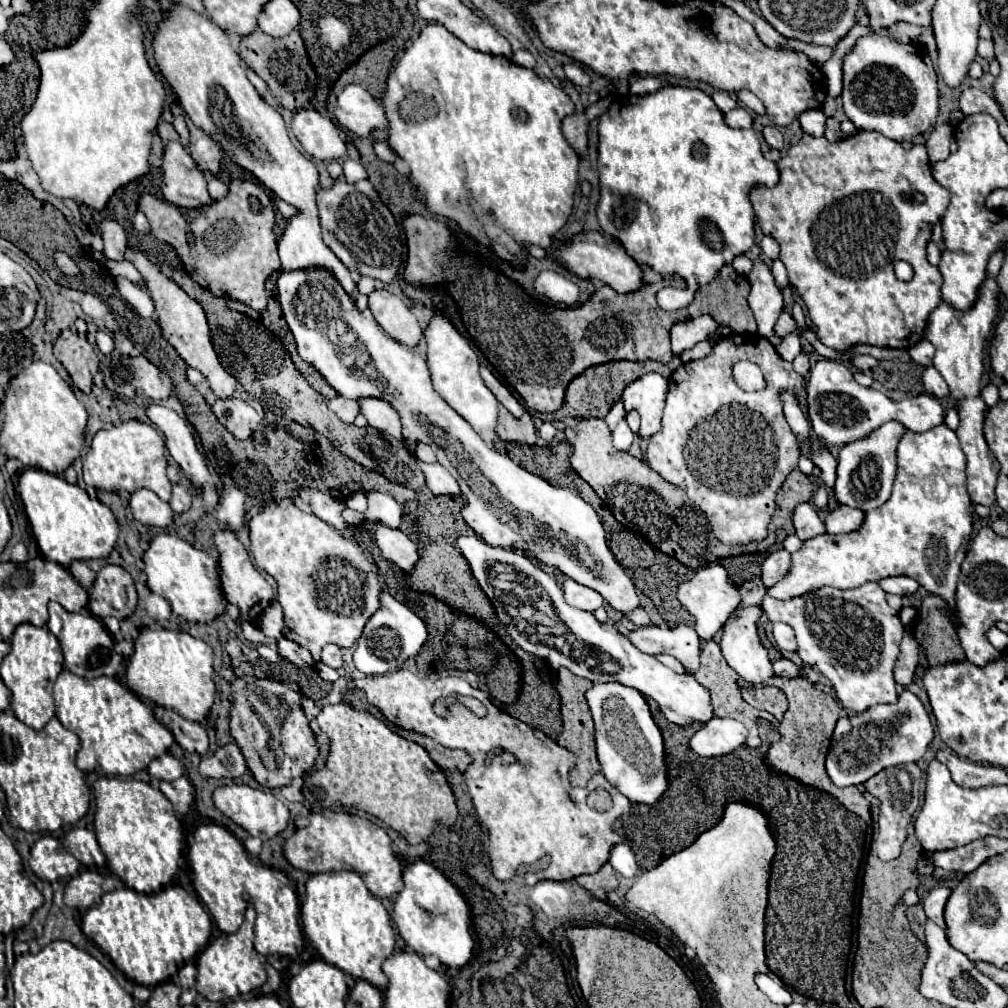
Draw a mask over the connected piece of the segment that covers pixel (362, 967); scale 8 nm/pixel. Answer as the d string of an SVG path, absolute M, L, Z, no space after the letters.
M342 870L310 876L302 904L302 928L328 964L370 982L378 990L386 990L388 978L380 966L394 952L394 928L384 904L370 894L356 872Z

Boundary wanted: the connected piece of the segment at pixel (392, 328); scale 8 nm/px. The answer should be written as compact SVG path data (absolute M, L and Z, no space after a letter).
M374 290L370 294L370 310L386 334L404 346L418 346L422 330L414 314L398 296L388 290Z

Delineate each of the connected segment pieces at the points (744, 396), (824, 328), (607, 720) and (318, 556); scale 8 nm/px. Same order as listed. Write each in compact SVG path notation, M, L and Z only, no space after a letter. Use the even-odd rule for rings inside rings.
M728 334L728 336L724 336L720 342L716 342L716 348L714 348L714 352L712 352L710 356L706 356L706 358L702 358L702 360L692 360L692 362L688 362L688 364L682 364L682 366L678 366L678 368L672 372L672 376L670 376L670 390L668 390L668 396L666 396L666 408L664 408L664 416L662 416L662 428L650 438L650 442L648 442L648 452L646 452L646 460L648 460L648 464L652 466L652 470L656 470L664 480L668 480L670 484L682 488L682 490L688 494L688 498L706 514L708 524L710 524L710 528L712 528L712 534L714 534L720 542L724 542L724 544L728 544L728 546L734 546L734 544L742 546L742 544L750 544L750 542L762 542L762 540L766 538L766 534L768 534L766 530L768 530L770 518L774 516L774 510L776 510L776 502L774 502L776 492L778 492L778 488L782 486L782 482L786 480L786 476L788 476L792 470L798 468L798 460L800 460L800 456L802 456L802 452L800 452L800 442L798 442L798 438L794 436L794 432L790 430L790 426L788 426L788 422L786 422L786 418L784 418L780 394L788 390L790 394L796 394L796 396L798 396L798 392L802 390L802 386L804 386L804 378L802 378L800 374L796 374L794 368L792 368L792 364L786 362L786 360L782 360L782 358L778 356L778 352L774 350L774 346L772 346L766 338L760 338L760 334ZM738 360L748 360L748 362L754 362L754 364L760 366L760 370L762 370L762 374L764 374L764 380L766 380L766 388L764 388L764 390L744 392L744 390L740 390L740 388L736 386L736 382L734 382L734 378L732 378L732 366L734 366ZM730 404L736 404L736 406L738 406L736 414L730 414L730 418L726 418L726 416L722 414L724 424L722 424L722 422L716 422L718 426L712 424L710 418L714 418L720 410L724 410L724 408L730 406ZM732 426L734 426L734 434L738 436L736 440L734 440L734 436L728 436L728 434L726 434L726 432L730 432ZM712 428L714 428L716 434L718 434L718 428L722 428L722 430L724 430L724 436L728 436L728 442L722 442L724 438L720 438L720 434L714 436Z
M860 130L854 136L844 138L840 142L834 142L834 144L830 144L824 136L814 138L814 136L804 134L802 140L798 144L794 144L784 158L778 160L778 172L780 172L780 182L772 188L754 186L750 190L750 202L754 206L754 212L756 212L756 218L758 218L758 224L760 224L762 232L772 236L782 248L780 260L784 262L784 266L788 270L788 280L798 290L804 304L808 306L808 314L810 314L810 320L814 322L816 336L820 338L820 342L824 346L830 346L830 348L836 348L836 350L844 350L844 348L850 348L854 344L870 344L870 346L880 346L880 348L908 350L908 346L914 346L916 342L920 342L924 338L922 334L924 334L928 314L932 310L936 310L936 306L942 302L942 294L940 294L942 274L938 272L936 266L932 266L926 260L926 244L932 236L932 226L942 218L942 214L944 214L944 210L948 208L948 202L950 202L948 190L944 190L944 186L940 186L932 178L926 146L922 144L922 146L912 146L910 150L904 150L898 142L886 138L878 132L868 132L868 130ZM904 192L922 192L926 196L926 202L910 204L910 202L902 200ZM896 260L906 260L908 264L912 264L914 278L910 282L898 282L898 278L894 276L894 262Z
M606 682L586 690L586 702L594 718L598 762L606 780L616 786L630 802L652 804L668 788L664 766L662 734L652 720L646 698L624 684Z
M280 504L274 508L262 510L248 522L248 526L250 526L250 552L256 560L256 566L262 568L266 574L270 574L278 584L278 598L280 598L280 606L284 610L284 624L288 628L288 630L284 630L284 636L288 640L294 640L296 644L308 648L316 664L320 662L320 650L326 644L338 644L342 648L354 646L364 630L364 624L380 606L378 594L382 590L382 584L374 572L372 562L366 558L366 554L358 546L354 546L352 542L342 538L336 530L332 530L318 516L314 516L312 512L300 510L296 504ZM354 572L362 572L364 580L366 580L366 584L362 584L364 608L356 608L356 576L354 576Z

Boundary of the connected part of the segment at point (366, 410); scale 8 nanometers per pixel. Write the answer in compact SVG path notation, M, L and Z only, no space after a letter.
M366 398L360 400L360 412L368 420L368 424L382 434L400 438L400 416L398 412L384 400Z

